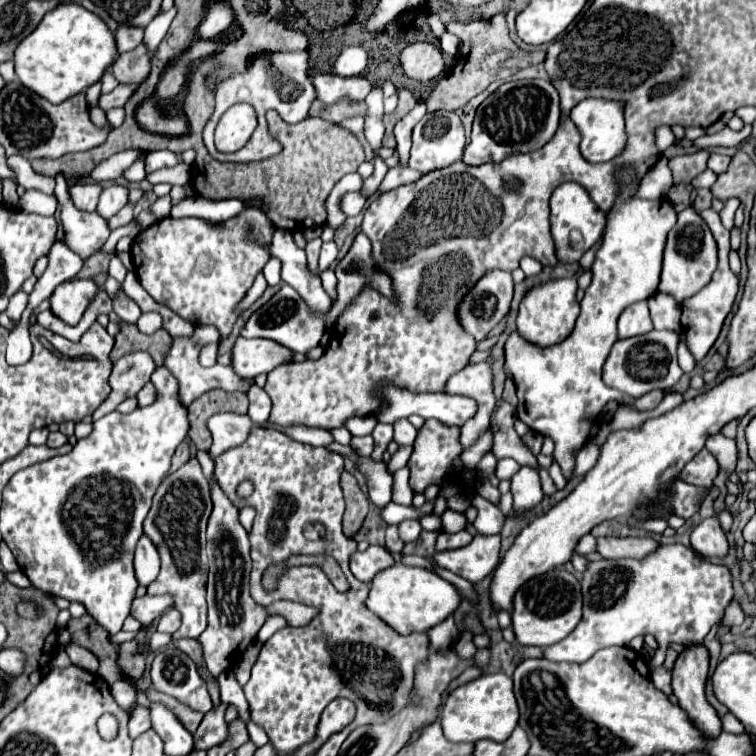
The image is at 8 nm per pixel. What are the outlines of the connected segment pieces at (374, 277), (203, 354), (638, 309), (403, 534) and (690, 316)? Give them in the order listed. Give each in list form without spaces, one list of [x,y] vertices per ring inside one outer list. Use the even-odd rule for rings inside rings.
[[[358,233],[348,255],[336,265],[336,275],[338,275],[338,301],[332,305],[328,313],[330,327],[336,323],[342,311],[350,305],[350,301],[362,291],[366,283],[372,283],[382,295],[392,297],[390,277],[376,273],[374,259],[370,255],[370,241],[362,233]]]
[[[208,343],[206,347],[202,347],[202,351],[200,351],[200,363],[204,365],[204,367],[212,367],[214,363],[216,363],[216,351],[218,351],[218,343]]]
[[[646,301],[632,303],[618,317],[618,339],[636,337],[640,333],[648,333],[650,329],[652,329],[652,321],[650,321]]]
[[[412,519],[412,521],[402,521],[402,523],[398,525],[398,535],[400,535],[400,539],[402,539],[404,543],[416,541],[418,535],[420,535],[420,531],[422,531],[422,527],[420,527],[420,523],[418,523],[416,519]]]
[[[706,209],[700,213],[704,217],[704,221],[708,223],[708,227],[712,229],[714,233],[714,239],[718,243],[718,267],[710,279],[710,283],[706,287],[702,287],[702,291],[698,291],[696,295],[682,301],[680,303],[680,309],[682,309],[682,315],[680,315],[680,325],[682,326],[682,333],[686,337],[686,347],[690,349],[690,353],[694,355],[696,361],[702,361],[706,357],[706,353],[710,351],[710,347],[714,345],[720,329],[722,329],[722,323],[726,319],[726,315],[730,313],[732,309],[732,303],[736,299],[736,293],[738,293],[738,277],[730,271],[728,267],[728,251],[730,251],[730,231],[726,227],[722,227],[720,223],[720,215],[714,211],[714,209]]]

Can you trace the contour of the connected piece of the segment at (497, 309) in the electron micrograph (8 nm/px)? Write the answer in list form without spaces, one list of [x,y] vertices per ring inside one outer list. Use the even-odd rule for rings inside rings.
[[[488,271],[476,283],[476,287],[464,297],[464,301],[460,303],[460,321],[462,321],[462,327],[476,339],[476,345],[482,343],[488,337],[488,333],[500,323],[500,319],[508,313],[512,295],[514,295],[512,275],[504,271]]]

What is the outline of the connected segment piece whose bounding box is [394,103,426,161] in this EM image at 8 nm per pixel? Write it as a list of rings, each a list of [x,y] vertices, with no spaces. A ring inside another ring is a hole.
[[[418,103],[406,117],[402,117],[398,123],[396,123],[396,129],[394,129],[394,135],[396,135],[396,141],[398,141],[398,155],[400,155],[400,161],[406,161],[410,157],[410,147],[412,147],[412,129],[414,125],[418,123],[418,119],[422,119],[426,115],[426,105],[424,103]]]

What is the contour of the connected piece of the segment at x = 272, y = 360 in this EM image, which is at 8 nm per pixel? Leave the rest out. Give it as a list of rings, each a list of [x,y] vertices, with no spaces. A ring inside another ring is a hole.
[[[238,337],[232,347],[232,369],[240,377],[256,377],[260,373],[270,373],[282,363],[288,363],[292,351],[280,347],[270,339],[246,339]]]

